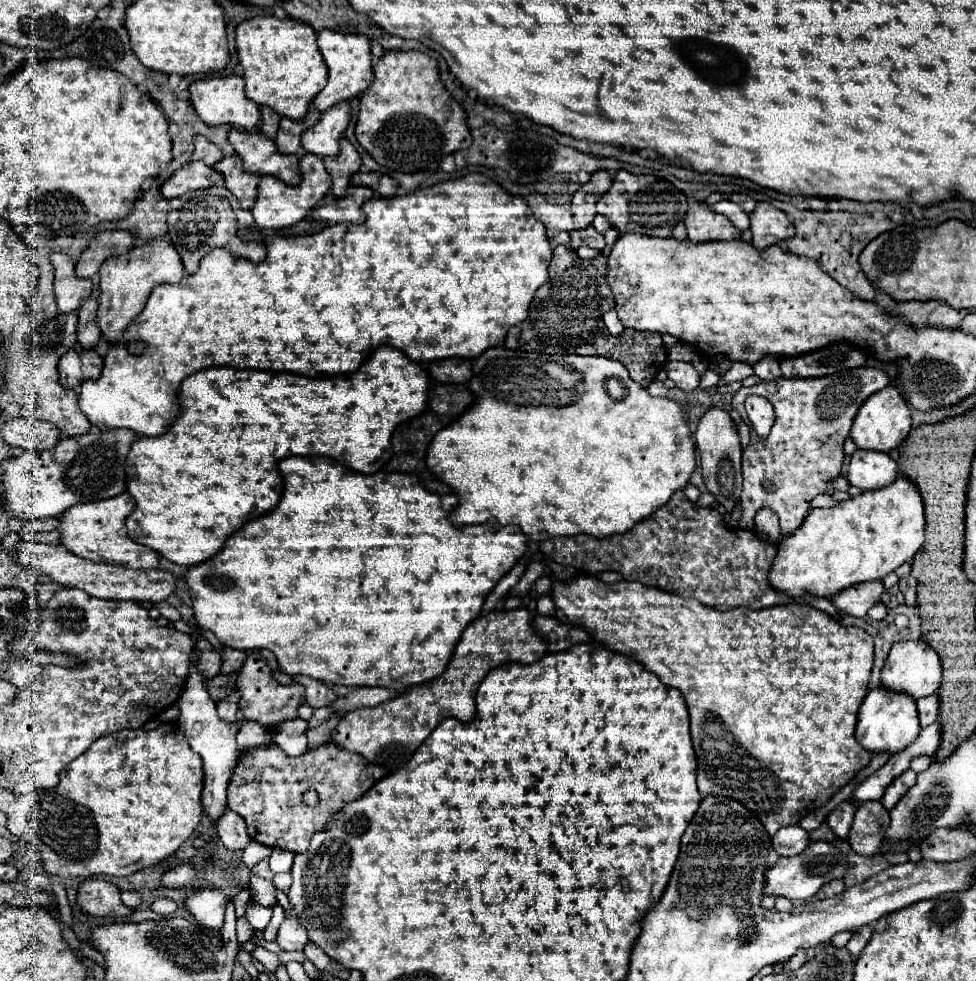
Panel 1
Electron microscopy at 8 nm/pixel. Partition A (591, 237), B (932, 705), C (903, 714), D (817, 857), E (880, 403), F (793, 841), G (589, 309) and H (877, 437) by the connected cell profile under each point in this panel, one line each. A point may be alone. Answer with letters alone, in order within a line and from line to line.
A
B
C
D
E H
F
G

